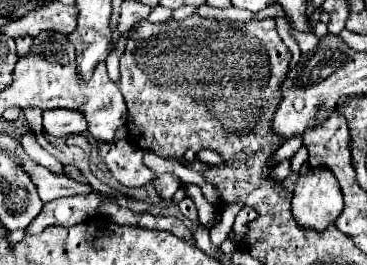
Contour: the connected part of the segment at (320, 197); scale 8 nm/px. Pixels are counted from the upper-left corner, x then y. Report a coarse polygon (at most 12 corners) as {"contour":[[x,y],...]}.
{"contour":[[313,168],[293,190],[301,228],[335,224],[343,198],[333,174]]}

